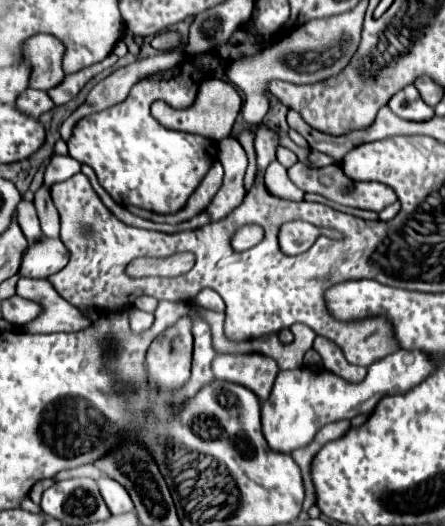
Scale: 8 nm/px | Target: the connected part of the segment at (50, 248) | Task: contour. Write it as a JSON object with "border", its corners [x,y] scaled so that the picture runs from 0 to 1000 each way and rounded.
{"border":[[[92,452],[92,460],[61,471],[43,521],[61,529],[110,529],[115,521],[133,517],[151,494],[151,471],[133,452]]]}

